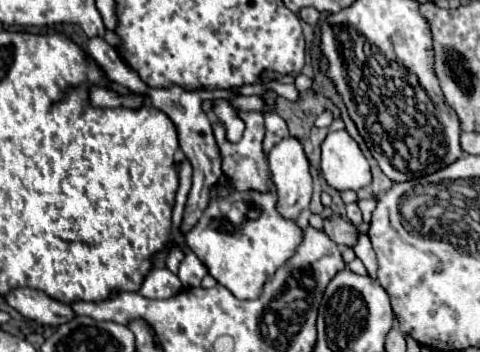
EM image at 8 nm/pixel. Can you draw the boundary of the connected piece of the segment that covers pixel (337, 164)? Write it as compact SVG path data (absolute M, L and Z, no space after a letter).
M345 130L329 132L321 144L321 174L339 192L371 184L369 162Z

